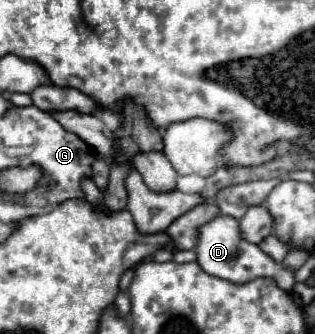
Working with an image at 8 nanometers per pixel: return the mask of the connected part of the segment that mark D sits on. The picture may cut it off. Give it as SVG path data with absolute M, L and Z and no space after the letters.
M217 215L209 223L203 223L197 229L197 233L199 233L199 239L195 245L197 247L195 249L197 263L209 275L215 275L215 277L221 277L221 279L227 279L233 283L245 283L245 281L251 281L255 277L271 277L281 289L286 291L291 291L295 285L295 271L269 259L269 255L265 255L259 245L243 239L237 219L233 219L229 215Z

